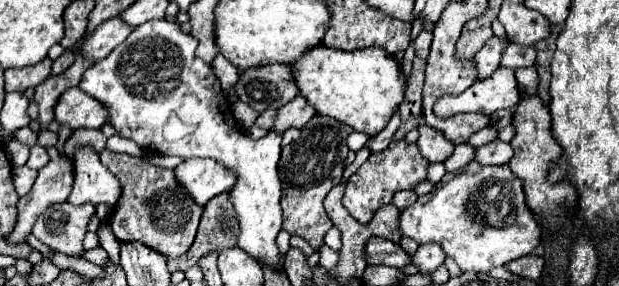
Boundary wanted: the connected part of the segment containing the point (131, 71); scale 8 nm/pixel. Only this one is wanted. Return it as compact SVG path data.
M151 20L135 28L133 34L123 44L119 44L107 58L91 66L89 72L83 74L79 88L105 104L109 108L109 124L113 124L117 134L135 140L141 148L145 148L145 152L181 158L211 158L227 168L233 168L239 176L239 182L229 194L241 224L239 248L245 250L259 264L273 270L283 270L285 256L279 252L275 242L281 230L281 182L277 174L281 134L271 130L261 140L249 138L241 124L235 122L231 114L231 104L221 92L213 68L197 58L195 50L197 40L193 40L191 34L183 34L179 24L167 20Z

